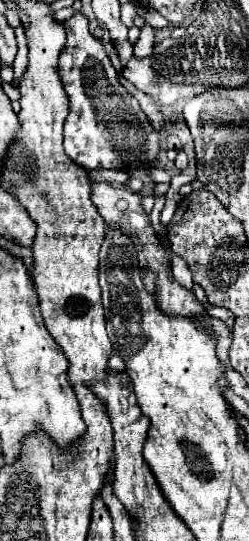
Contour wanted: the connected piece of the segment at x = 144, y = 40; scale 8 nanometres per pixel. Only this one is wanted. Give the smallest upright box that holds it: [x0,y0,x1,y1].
[134,24,154,57]

